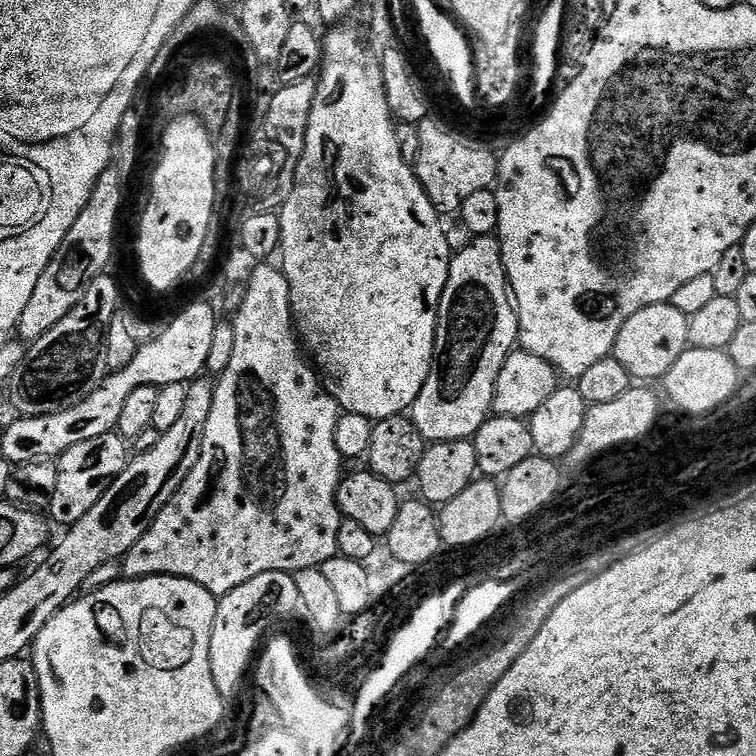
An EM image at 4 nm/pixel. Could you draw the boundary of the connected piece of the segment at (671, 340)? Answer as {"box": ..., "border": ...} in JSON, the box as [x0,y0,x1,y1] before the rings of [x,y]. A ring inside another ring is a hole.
{"box":[614,302,689,382],"border":[[[669,302],[638,310],[638,314],[634,314],[634,318],[630,318],[630,322],[618,330],[614,357],[626,368],[633,381],[652,382],[648,380],[659,381],[667,376],[674,362],[678,362],[689,347],[688,317]]]}

